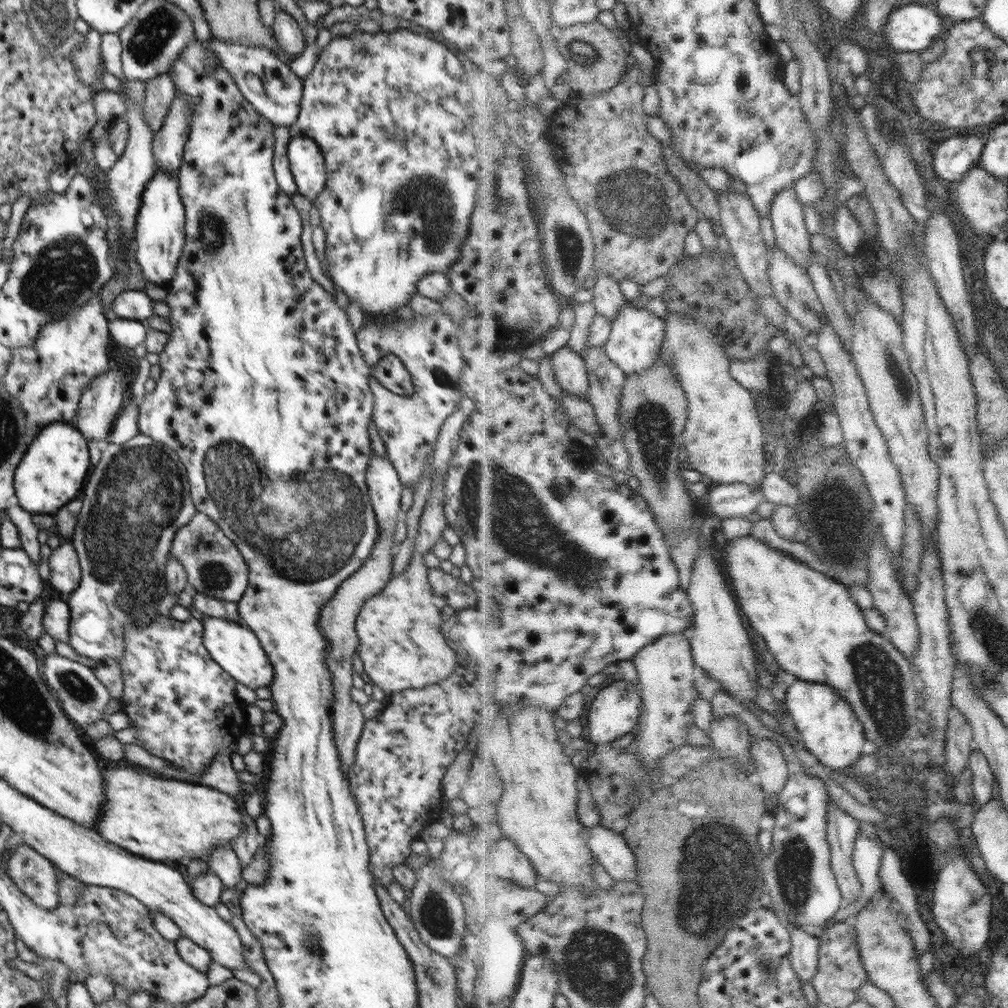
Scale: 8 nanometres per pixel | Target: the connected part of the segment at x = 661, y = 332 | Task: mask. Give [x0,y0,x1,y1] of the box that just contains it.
[605,301,668,374]

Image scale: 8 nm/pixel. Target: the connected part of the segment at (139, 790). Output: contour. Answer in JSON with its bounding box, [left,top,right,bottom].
[96,762,247,864]

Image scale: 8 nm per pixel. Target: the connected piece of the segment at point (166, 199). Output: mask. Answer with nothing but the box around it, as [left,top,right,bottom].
[135,166,185,287]

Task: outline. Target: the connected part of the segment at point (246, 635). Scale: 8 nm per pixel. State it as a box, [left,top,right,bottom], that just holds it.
[203,616,274,690]

